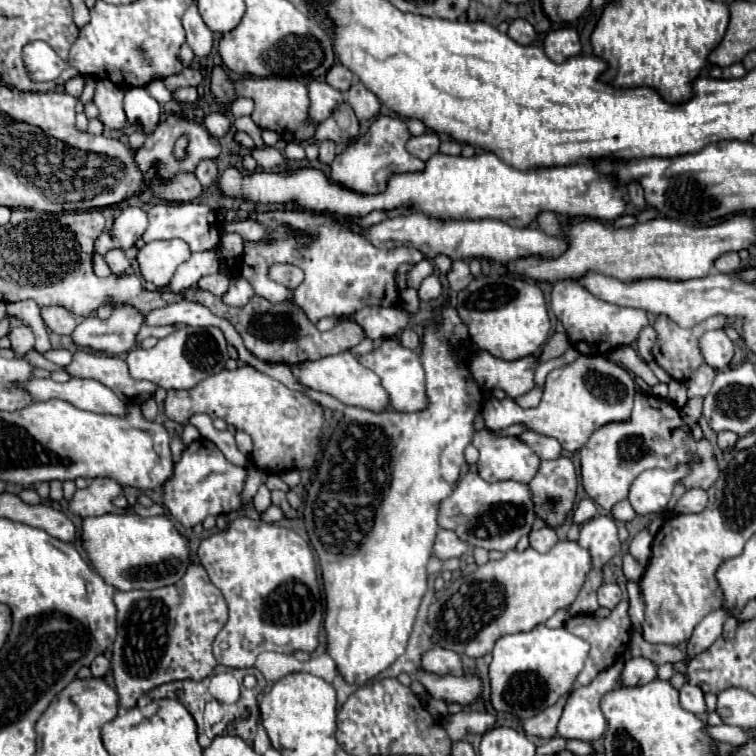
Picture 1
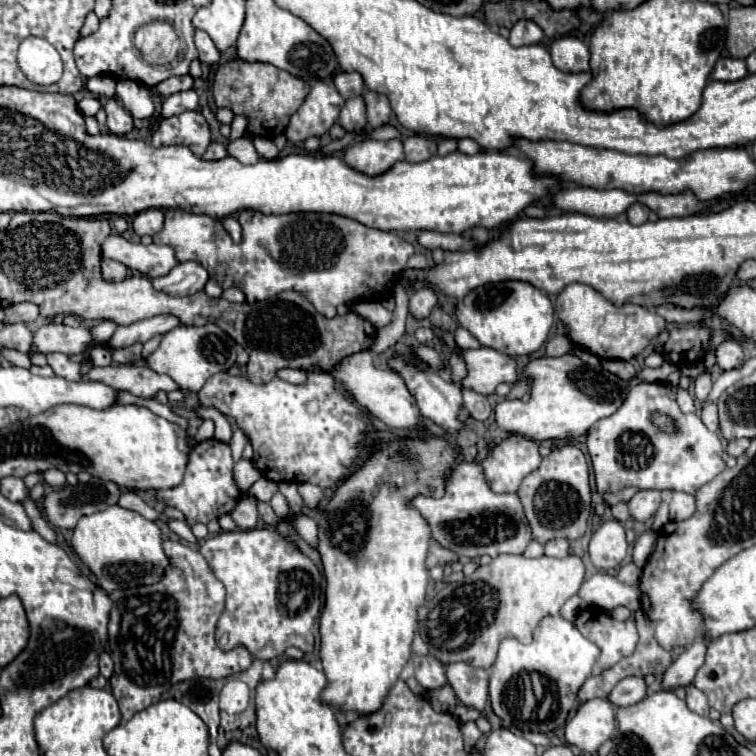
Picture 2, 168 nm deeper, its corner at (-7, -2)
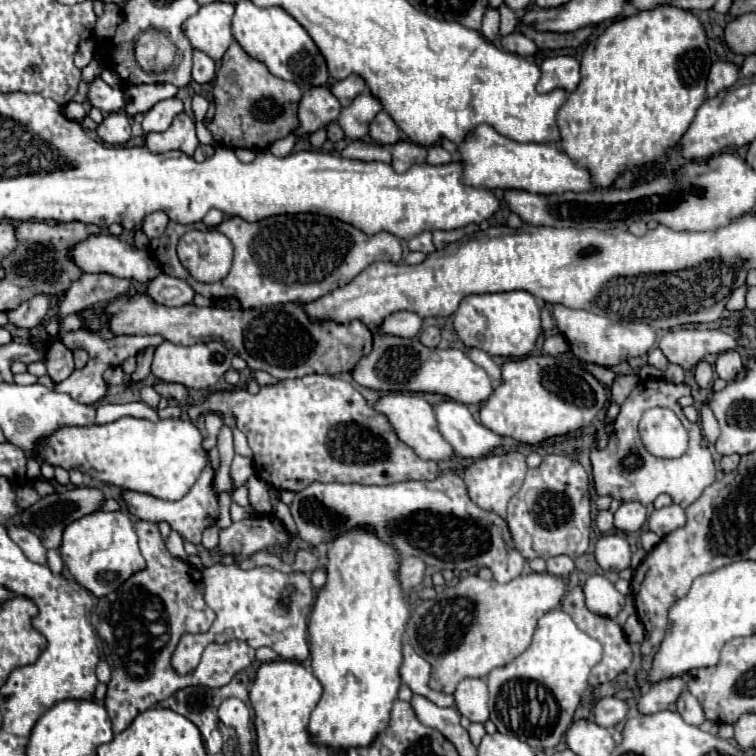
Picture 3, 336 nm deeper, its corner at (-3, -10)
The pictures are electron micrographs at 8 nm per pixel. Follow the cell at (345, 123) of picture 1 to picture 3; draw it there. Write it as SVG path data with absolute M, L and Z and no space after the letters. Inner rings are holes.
M365 91L363 95L357 95L349 107L341 109L337 123L341 125L341 129L349 139L361 139L367 135L371 119L375 119L375 115L381 109L383 107L379 99L375 99L375 95Z

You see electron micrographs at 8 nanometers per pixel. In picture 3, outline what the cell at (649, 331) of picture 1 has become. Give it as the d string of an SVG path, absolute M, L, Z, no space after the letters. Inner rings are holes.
M721 329L669 331L659 341L659 349L667 355L667 359L671 363L679 363L683 369L697 365L707 355L719 355L737 347L737 339Z

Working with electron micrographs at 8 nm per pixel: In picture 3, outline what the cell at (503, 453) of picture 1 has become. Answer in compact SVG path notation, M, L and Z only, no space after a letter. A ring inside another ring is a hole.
M505 453L505 455L487 455L473 465L469 465L463 473L463 481L467 483L467 495L471 501L485 511L493 511L499 517L505 517L505 509L509 499L519 491L523 479L527 473L527 463L525 455L521 453Z

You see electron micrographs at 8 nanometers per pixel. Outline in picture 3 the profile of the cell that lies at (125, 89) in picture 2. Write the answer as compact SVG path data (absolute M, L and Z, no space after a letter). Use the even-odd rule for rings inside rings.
M95 77L89 83L87 89L87 99L93 107L105 111L105 113L113 113L113 111L121 111L125 107L125 99L123 93L119 89L109 87L101 77Z

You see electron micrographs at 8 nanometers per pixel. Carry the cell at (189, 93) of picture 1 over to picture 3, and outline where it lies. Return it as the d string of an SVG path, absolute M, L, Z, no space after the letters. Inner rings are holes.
M173 97L173 99L165 99L165 101L159 101L157 105L153 105L145 117L143 117L143 133L153 133L153 131L165 131L173 117L177 113L183 111L183 101Z

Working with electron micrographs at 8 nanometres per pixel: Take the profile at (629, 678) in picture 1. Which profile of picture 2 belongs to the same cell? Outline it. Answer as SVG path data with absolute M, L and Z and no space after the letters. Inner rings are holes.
M631 675L621 679L615 689L609 693L609 701L615 707L627 707L627 705L635 705L639 703L643 697L647 695L647 683L643 677Z

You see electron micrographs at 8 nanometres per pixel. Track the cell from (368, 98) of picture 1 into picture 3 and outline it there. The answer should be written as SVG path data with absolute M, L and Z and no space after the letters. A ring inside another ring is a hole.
M381 111L381 113L373 119L373 123L371 123L371 127L369 127L369 135L371 135L373 141L379 141L379 143L383 143L383 145L395 145L395 143L401 139L399 127L395 125L395 121L393 121L393 119L389 117L389 113L385 113L385 111Z

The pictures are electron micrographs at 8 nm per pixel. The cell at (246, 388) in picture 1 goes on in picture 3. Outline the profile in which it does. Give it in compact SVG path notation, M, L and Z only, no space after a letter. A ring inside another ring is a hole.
M339 374L305 375L297 379L279 381L277 385L265 385L255 395L245 389L221 391L213 393L203 403L203 411L233 415L237 419L237 427L245 433L249 447L253 449L255 473L279 491L303 491L313 481L389 485L409 479L435 479L439 475L437 463L419 459L415 451L397 437L389 419L377 409L373 409L373 405L369 405L351 383L341 378Z

